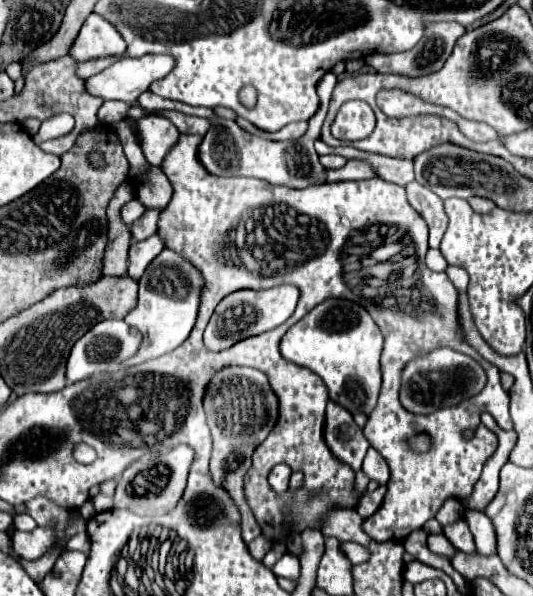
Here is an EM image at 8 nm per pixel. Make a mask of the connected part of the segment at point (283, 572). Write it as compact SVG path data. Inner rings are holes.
M283 556L283 560L273 566L273 574L291 580L291 574L299 574L299 560L295 556Z

